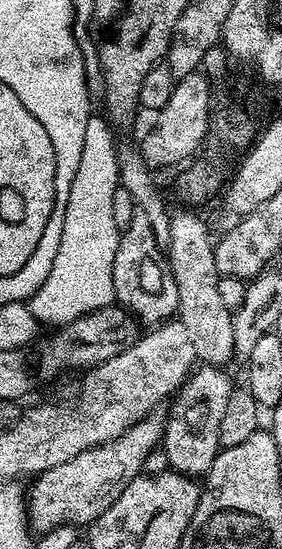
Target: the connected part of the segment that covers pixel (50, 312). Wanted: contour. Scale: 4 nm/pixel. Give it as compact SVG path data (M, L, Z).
M97 115L89 116L88 122L86 123L86 139L82 143L82 160L78 163L78 172L75 173L74 183L70 187L70 199L66 199L66 211L68 213L64 216L64 222L62 223L62 243L60 244L60 253L54 255L54 267L50 269L50 275L46 275L46 283L42 287L38 287L38 291L34 291L34 295L29 297L26 302L29 311L33 313L37 322L40 323L44 323L44 321L54 321L57 324L56 326L63 327L67 325L69 321L73 321L82 314L89 313L95 309L101 309L102 307L106 307L116 301L116 290L118 288L118 258L122 253L122 225L119 225L119 223L116 222L116 193L118 194L118 190L120 189L121 154L118 152L118 149L116 153L116 139L112 135L112 133L114 134L113 128L103 116L100 116L101 118L96 116Z

